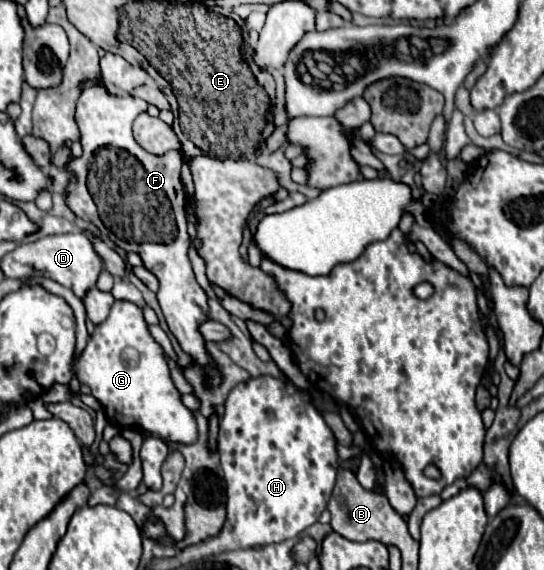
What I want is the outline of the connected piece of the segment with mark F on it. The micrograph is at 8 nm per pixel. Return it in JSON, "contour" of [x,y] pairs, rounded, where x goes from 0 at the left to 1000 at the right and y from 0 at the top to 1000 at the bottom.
{"contour":[[[186,137],[149,144],[138,214],[149,232],[153,270],[127,281],[131,316],[123,323],[119,354],[142,382],[167,389],[204,425],[263,453],[263,467],[292,491],[289,526],[311,579],[333,611],[347,618],[351,632],[373,646],[377,677],[395,681],[406,674],[406,656],[395,653],[395,639],[388,639],[373,589],[366,589],[362,579],[373,561],[384,561],[384,533],[373,505],[358,491],[347,456],[351,425],[344,411],[340,333],[329,309],[333,267],[314,263],[300,274],[285,274],[252,253],[241,221],[267,193],[267,175],[241,165],[204,165],[186,147]]]}

